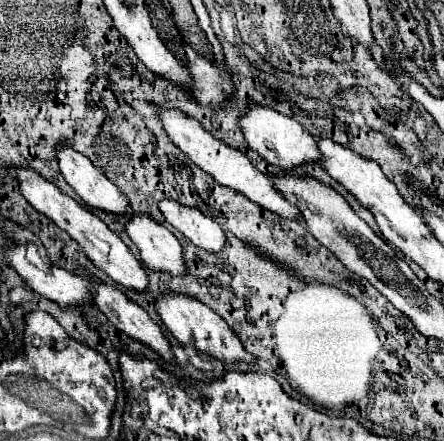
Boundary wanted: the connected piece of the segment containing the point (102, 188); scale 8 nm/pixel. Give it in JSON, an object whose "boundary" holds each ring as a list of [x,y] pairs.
{"boundary":[[[56,146],[56,160],[64,180],[88,206],[110,214],[126,212],[128,198],[86,156],[68,146]]]}

